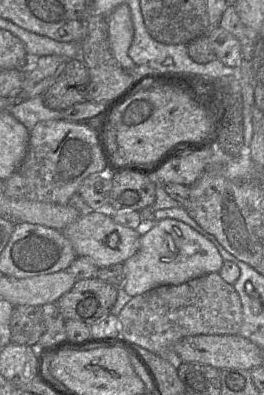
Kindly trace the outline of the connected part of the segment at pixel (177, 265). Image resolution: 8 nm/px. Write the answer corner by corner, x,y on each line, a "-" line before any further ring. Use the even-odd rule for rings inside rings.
162,219
140,237
140,248
124,263
125,281
122,286
131,297
163,285
180,285
209,273
219,273
224,260
207,238
189,225

